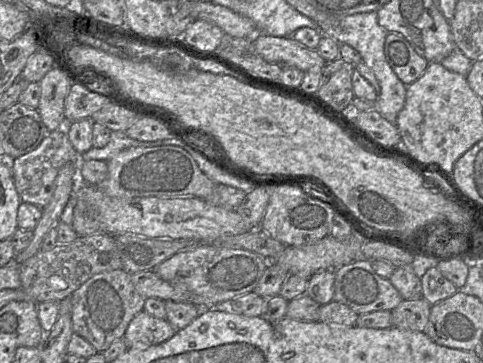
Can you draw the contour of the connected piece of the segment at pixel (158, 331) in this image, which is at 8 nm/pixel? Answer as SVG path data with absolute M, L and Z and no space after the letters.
M144 310L130 321L124 339L129 347L149 347L170 339L177 329L167 320L154 317Z

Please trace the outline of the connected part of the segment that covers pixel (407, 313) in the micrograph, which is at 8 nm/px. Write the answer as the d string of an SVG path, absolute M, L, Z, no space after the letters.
M424 299L402 300L391 312L391 326L403 330L424 332L431 305Z

